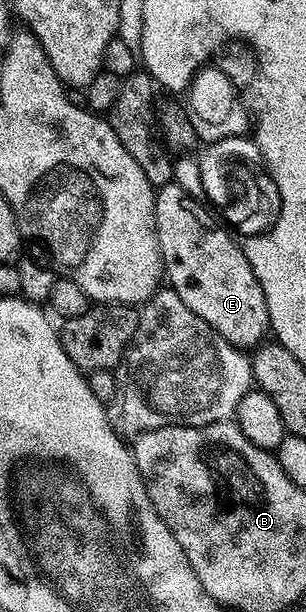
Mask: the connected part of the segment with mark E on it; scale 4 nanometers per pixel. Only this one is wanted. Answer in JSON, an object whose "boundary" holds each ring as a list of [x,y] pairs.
{"boundary":[[[177,182],[168,183],[156,192],[155,229],[161,250],[164,278],[167,283],[169,279],[168,286],[175,293],[179,293],[183,305],[187,305],[191,313],[203,317],[203,321],[207,321],[207,325],[211,325],[211,329],[215,329],[219,337],[226,339],[233,347],[256,348],[266,338],[264,335],[268,336],[271,331],[263,289],[251,265],[247,265],[247,257],[243,257],[243,249],[239,249],[239,245],[235,245],[235,241],[223,229],[208,231],[204,221],[201,220],[201,215],[203,216],[202,208],[182,192]]]}

